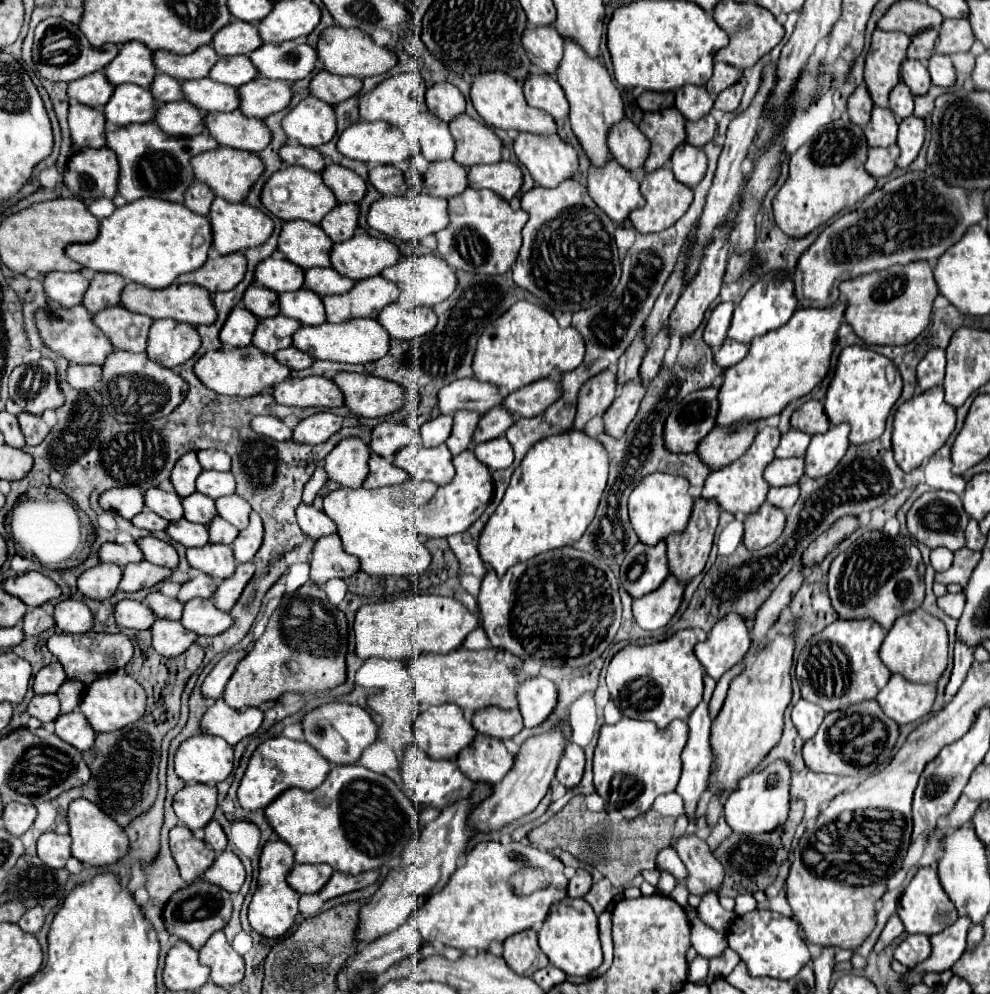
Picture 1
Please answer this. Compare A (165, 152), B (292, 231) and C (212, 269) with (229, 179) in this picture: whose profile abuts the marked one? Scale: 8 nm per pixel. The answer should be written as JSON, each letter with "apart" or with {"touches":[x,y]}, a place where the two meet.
{"A":{"touches":[196,155]},"B":"apart","C":"apart"}

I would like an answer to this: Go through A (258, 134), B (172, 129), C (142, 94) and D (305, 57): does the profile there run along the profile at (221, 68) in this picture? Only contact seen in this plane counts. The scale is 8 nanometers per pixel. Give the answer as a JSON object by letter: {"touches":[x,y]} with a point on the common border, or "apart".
{"A":"apart","B":"apart","C":"apart","D":{"touches":[253,66]}}

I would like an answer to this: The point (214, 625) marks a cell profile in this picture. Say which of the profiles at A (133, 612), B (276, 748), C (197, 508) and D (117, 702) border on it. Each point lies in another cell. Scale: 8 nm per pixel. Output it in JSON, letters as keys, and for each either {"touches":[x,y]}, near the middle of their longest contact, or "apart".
{"A":"apart","B":"apart","C":"apart","D":"apart"}

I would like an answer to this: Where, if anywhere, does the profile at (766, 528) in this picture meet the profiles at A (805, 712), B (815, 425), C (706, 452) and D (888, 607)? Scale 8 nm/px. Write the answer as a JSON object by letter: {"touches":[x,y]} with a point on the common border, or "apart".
{"A":"apart","B":"apart","C":"apart","D":"apart"}

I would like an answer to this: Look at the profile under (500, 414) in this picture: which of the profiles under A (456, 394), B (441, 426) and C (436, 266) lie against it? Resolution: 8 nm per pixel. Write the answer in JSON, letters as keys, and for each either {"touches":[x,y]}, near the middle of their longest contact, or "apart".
{"A":{"touches":[490,409]},"B":"apart","C":"apart"}

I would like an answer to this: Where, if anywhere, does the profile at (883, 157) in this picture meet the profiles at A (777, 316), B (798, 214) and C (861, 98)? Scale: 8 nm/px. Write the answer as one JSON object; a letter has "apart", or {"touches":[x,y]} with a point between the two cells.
{"A":"apart","B":{"touches":[865,168]},"C":"apart"}

